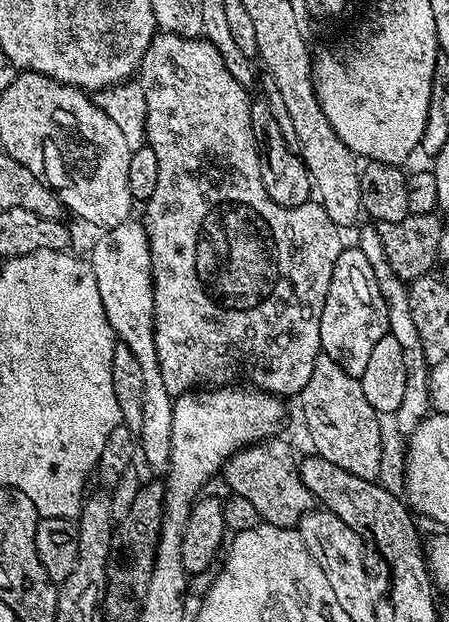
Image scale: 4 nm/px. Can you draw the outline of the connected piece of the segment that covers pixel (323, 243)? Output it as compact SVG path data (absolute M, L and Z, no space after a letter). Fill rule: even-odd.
M174 36L171 40L158 40L144 54L142 65L141 95L146 96L146 139L145 143L156 150L156 162L160 172L156 174L156 188L144 208L150 215L148 224L148 243L150 246L150 278L154 288L154 341L156 358L164 378L167 395L178 397L199 386L221 387L229 385L237 370L250 370L250 378L259 389L282 396L288 394L297 397L302 387L312 378L314 364L322 352L320 342L320 318L332 282L332 270L340 258L344 241L339 225L323 210L321 203L307 202L295 208L286 208L270 197L262 181L262 158L260 140L256 135L256 124L250 117L250 95L228 70L217 48L202 40L185 40L183 36Z

